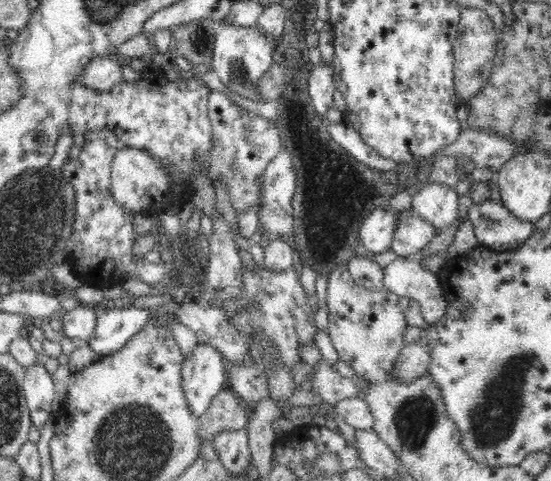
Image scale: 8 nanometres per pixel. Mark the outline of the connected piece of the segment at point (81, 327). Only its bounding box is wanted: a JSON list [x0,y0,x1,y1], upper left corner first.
[54,304,98,344]

